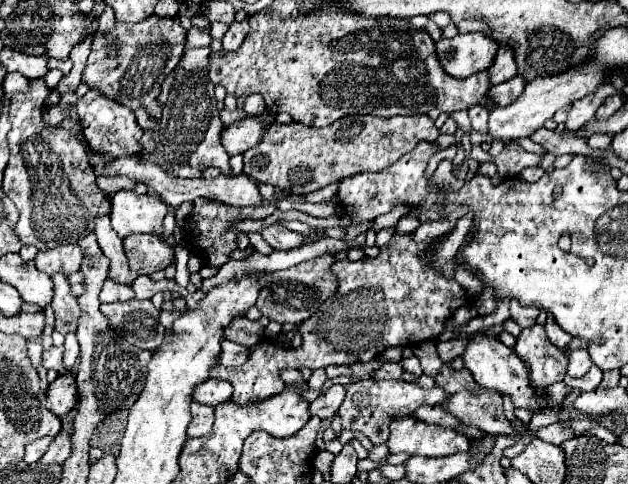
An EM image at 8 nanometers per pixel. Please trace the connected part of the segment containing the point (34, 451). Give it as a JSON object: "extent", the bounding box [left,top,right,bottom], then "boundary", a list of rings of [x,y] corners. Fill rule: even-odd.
{"extent":[25,438,53,464],"boundary":[[[39,438],[39,440],[35,440],[35,442],[31,442],[31,444],[27,444],[27,450],[25,450],[25,462],[27,464],[33,464],[33,462],[37,462],[43,454],[45,454],[45,450],[47,450],[47,446],[53,442],[53,438]]]}

